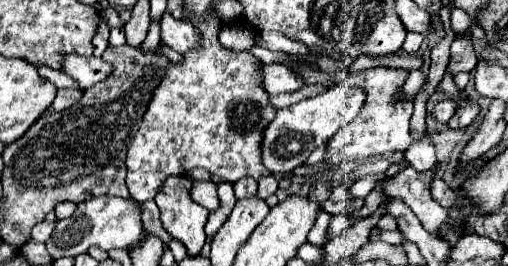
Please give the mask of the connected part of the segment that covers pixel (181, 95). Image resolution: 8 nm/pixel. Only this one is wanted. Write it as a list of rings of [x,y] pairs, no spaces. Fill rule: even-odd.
[[[197,16],[195,26],[203,34],[203,46],[197,50],[189,50],[183,64],[173,64],[167,70],[163,82],[153,92],[153,100],[143,116],[143,124],[127,152],[127,186],[131,198],[135,198],[137,202],[153,200],[169,174],[185,174],[193,168],[205,168],[229,182],[237,182],[243,176],[259,178],[271,175],[265,170],[261,160],[261,144],[263,130],[267,128],[267,124],[271,124],[271,118],[275,118],[277,108],[271,106],[269,94],[263,88],[263,62],[251,52],[221,48],[217,40],[219,24],[215,20],[203,20]]]

